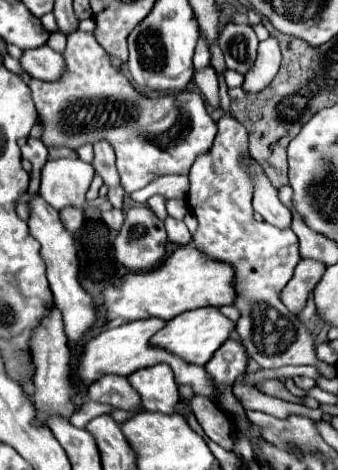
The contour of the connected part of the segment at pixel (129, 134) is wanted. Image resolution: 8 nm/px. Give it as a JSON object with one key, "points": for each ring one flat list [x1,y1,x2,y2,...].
{"points":[[77,30,69,34,63,58,65,72,55,82,19,74,33,92,43,126,41,142,47,148,77,150,83,144,107,140,115,150,121,186,129,194,145,188,163,174,189,174,191,162,213,146,217,124,207,114,205,102,197,92,183,90,157,98,139,94,125,74,111,64,109,54,89,32]]}

